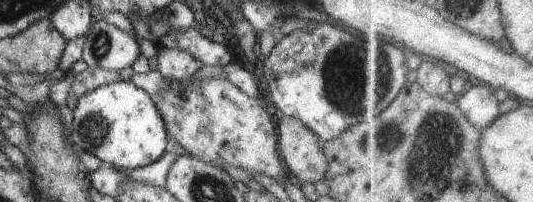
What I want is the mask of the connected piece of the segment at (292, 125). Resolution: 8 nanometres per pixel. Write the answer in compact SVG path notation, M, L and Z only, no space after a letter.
M283 116L277 121L278 148L288 173L298 183L315 183L325 178L327 156L323 153L322 142L300 119Z

